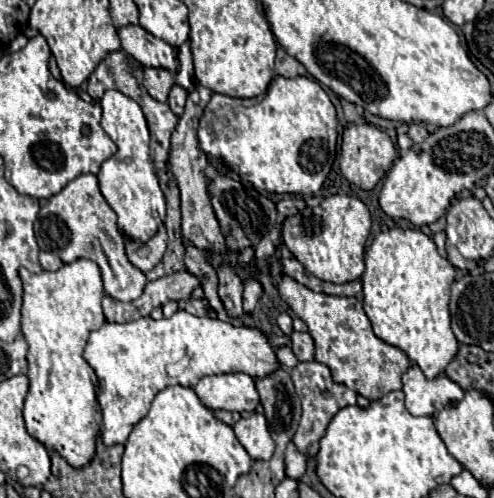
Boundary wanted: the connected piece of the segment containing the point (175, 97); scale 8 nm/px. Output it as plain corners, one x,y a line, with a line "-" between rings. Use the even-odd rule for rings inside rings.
175,84
175,86
171,88
171,92
169,92
169,100
167,100
167,104
169,104
169,108
173,110
175,116
181,116
181,114
183,114
185,100
187,100
187,90
181,88
179,84

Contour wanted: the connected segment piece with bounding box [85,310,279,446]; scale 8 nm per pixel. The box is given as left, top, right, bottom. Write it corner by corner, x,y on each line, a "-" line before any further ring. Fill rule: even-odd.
177,310
171,318
153,320
151,316
141,316
133,322
105,322
99,330
93,330
87,346
85,346
85,360
95,370
99,378
99,406
103,412
103,442
107,446
123,444
131,434
133,426
143,420
151,408
153,398
157,392
165,390
167,386
181,384
193,388
203,376
211,374
227,374
227,372
245,372
251,378
261,378
273,372
279,366
275,358
275,350
269,346
267,338
257,328
247,326
233,326
219,318
197,318
185,310

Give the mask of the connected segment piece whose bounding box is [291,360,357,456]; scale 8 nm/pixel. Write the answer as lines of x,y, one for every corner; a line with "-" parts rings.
311,360
311,362
299,362
293,372
291,372
291,378
293,378
293,384
297,388
297,394
301,396
301,404
303,404
303,416
301,416
301,422
299,422
299,428
293,436
293,442
295,446
305,452
305,454
311,454
315,456
319,452
319,440
325,436
325,430
331,422
331,418
345,406
349,404
355,404
357,400
357,392
345,388
343,384
337,384
331,380
331,374
329,370

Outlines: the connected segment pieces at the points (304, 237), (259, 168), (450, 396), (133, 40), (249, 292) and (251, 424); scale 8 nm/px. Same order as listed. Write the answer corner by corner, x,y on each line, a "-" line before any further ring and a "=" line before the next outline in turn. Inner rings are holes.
329,196
323,200
323,210
313,212
313,208
307,208
303,214
297,214
293,218
287,218
283,224
283,242
291,250
291,254
319,280
333,282
333,284
345,284
351,280
359,280
363,270
365,270
365,242
369,238
371,230
371,214
367,206
355,198
355,196
=
275,76
267,88
267,92
253,100
231,98
225,94
213,94
197,130
199,148
213,156
221,158
233,172
237,172
243,180
251,182
259,192
277,192
277,194
317,194
329,174
329,148
331,148
331,164
335,160
335,144
337,144
337,114
335,108
319,86
317,80
307,76
283,78
=
417,364
403,374
403,392
405,406
413,416
433,416
449,404
449,400
461,400
463,396
461,386
447,378
447,374
429,380
=
123,26
117,30
121,48
131,54
135,60
139,60
143,66
153,66
153,68
165,68
169,72
177,70
177,58
173,54
173,48
165,44
163,40
155,38
153,34
145,34
141,26
=
249,278
245,282
245,292
243,292
243,310
245,310
245,314
253,314
253,308
259,300
259,294
261,294
261,284
255,278
=
253,414
251,418
241,418
233,426
233,430
253,460
271,459
275,451
275,443
265,424
263,414

